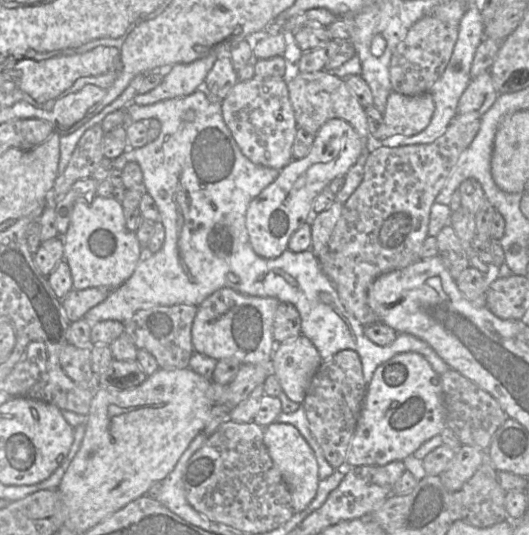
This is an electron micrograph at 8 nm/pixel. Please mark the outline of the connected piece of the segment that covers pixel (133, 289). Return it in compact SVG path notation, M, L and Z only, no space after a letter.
M204 82L187 96L148 105L131 102L124 108L128 121L156 118L161 122L161 132L155 140L139 148L128 147L121 155L112 159L112 164L118 170L122 170L126 163L131 161L140 165L143 192L151 195L157 204L160 221L165 228L165 242L158 252L143 256L130 278L110 291L104 301L91 308L84 316L85 321L91 327L105 320L125 323L137 311L154 306L199 306L216 290L229 287L246 295L273 297L279 302L293 304L300 315L301 334L313 343L321 359L325 361L341 350L356 351L367 384L379 365L404 352L421 354L439 375L450 369L428 343L411 334L398 333L396 339L386 346L379 346L368 339L363 332L364 326L345 309L333 283L325 275L310 249L302 252L286 249L280 256L272 259L260 257L254 252L246 228L246 211L251 200L277 178L280 170L254 164L242 153L224 121L222 100L211 93Z

